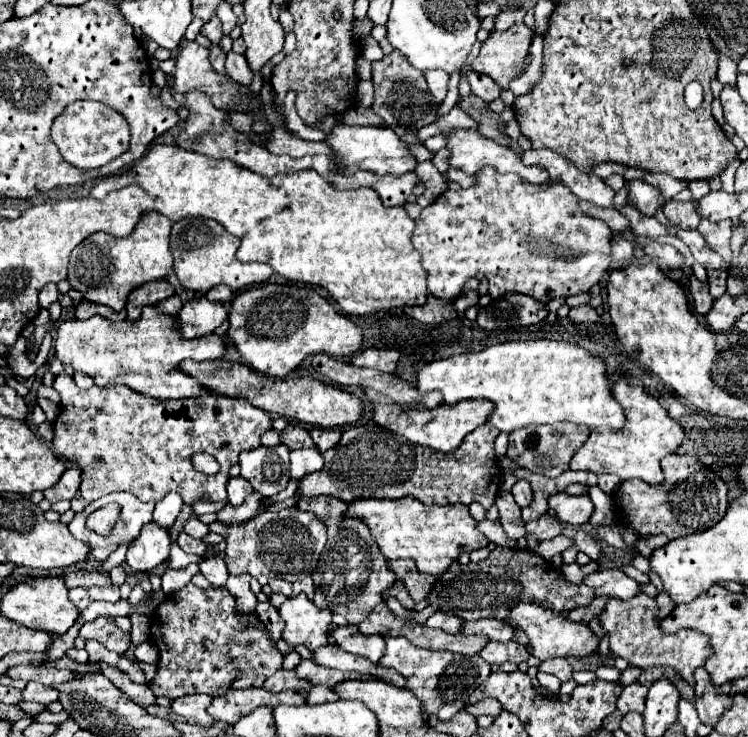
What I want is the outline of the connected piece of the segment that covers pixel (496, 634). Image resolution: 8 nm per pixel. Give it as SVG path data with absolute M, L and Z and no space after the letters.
M479 619L479 621L469 621L461 627L461 633L469 635L485 635L489 641L509 641L513 639L513 629L505 621L497 619Z

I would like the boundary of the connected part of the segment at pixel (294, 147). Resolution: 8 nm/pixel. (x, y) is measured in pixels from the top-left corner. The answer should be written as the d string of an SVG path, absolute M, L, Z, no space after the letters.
M277 127L273 131L271 141L267 143L267 149L275 155L291 155L291 157L303 157L303 155L331 155L331 149L323 141L303 141L293 133L287 133L287 129Z

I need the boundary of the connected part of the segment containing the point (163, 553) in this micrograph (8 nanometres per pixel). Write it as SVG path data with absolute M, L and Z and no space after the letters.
M149 523L141 529L141 535L129 545L127 551L127 565L137 571L151 571L159 563L167 561L171 549L167 529L159 527L157 523Z

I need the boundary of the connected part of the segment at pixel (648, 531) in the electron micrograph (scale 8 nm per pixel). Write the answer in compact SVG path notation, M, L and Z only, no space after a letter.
M667 455L661 461L665 481L661 485L647 485L641 479L619 483L613 491L621 521L637 535L649 537L665 533L669 539L701 533L723 519L727 511L727 485L725 481L705 467L693 455Z

